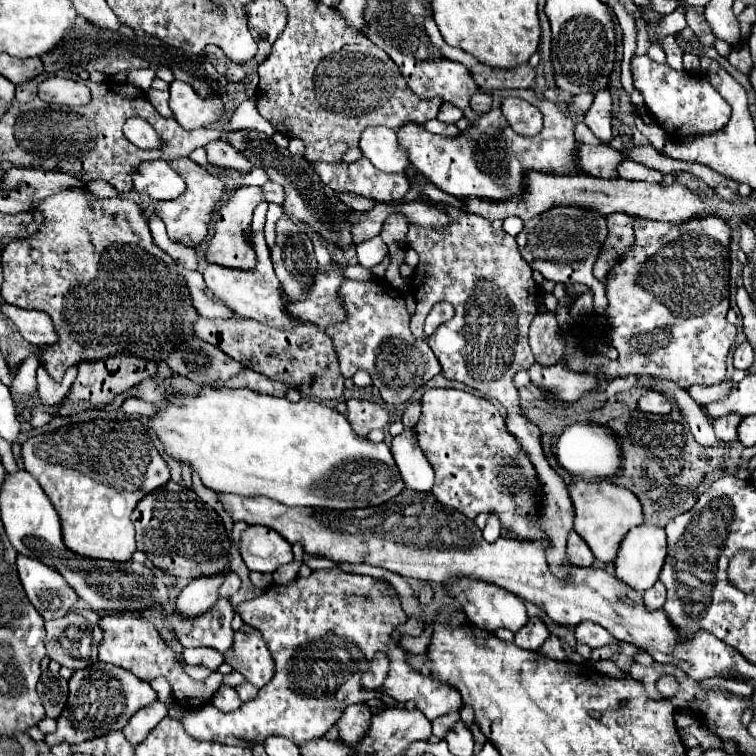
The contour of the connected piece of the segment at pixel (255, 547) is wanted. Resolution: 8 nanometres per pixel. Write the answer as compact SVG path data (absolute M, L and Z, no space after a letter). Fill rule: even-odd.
M248 527L246 531L242 531L240 555L250 571L260 571L260 573L274 573L280 565L290 563L294 559L292 545L286 543L286 539L282 539L282 535L278 535L278 531L270 531L268 527Z

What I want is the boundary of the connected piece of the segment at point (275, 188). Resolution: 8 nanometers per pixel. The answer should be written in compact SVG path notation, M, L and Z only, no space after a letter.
M268 181L266 185L262 185L262 189L264 189L264 195L266 195L268 203L276 203L276 205L284 203L284 189L282 189L282 185L278 185L274 181Z

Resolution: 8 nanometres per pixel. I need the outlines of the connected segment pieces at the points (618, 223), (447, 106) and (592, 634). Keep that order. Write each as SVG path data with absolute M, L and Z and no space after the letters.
M612 213L606 217L606 225L608 225L608 239L606 247L602 247L602 255L608 249L616 249L618 259L624 259L630 247L634 245L634 229L632 229L634 219L626 213Z
M442 103L436 119L438 119L438 121L444 121L444 123L456 123L456 121L462 119L462 117L464 117L464 113L462 113L458 107L454 107L452 103Z
M590 621L580 623L580 625L576 627L574 637L576 637L576 643L588 645L590 649L598 649L598 647L604 647L604 645L616 641L604 627L594 625L594 623L590 623Z

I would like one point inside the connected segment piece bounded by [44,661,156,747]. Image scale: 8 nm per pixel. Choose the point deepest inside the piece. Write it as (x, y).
(103, 697)

